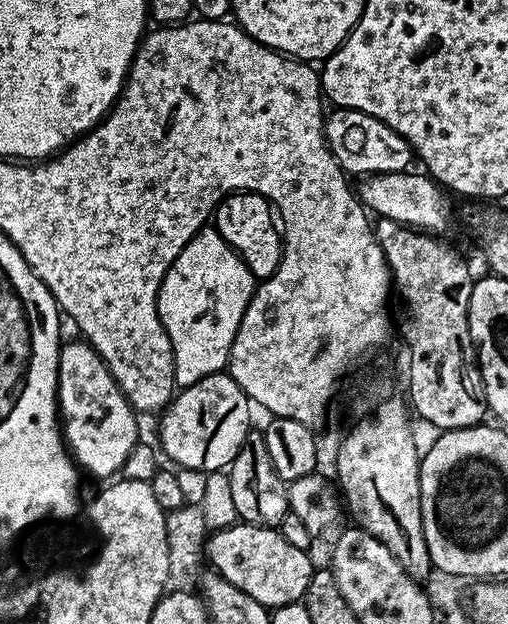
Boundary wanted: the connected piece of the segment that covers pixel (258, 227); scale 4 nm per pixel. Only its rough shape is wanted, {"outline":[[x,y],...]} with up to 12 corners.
{"outline":[[228,193],[213,227],[256,279],[274,275],[283,238],[272,202]]}

